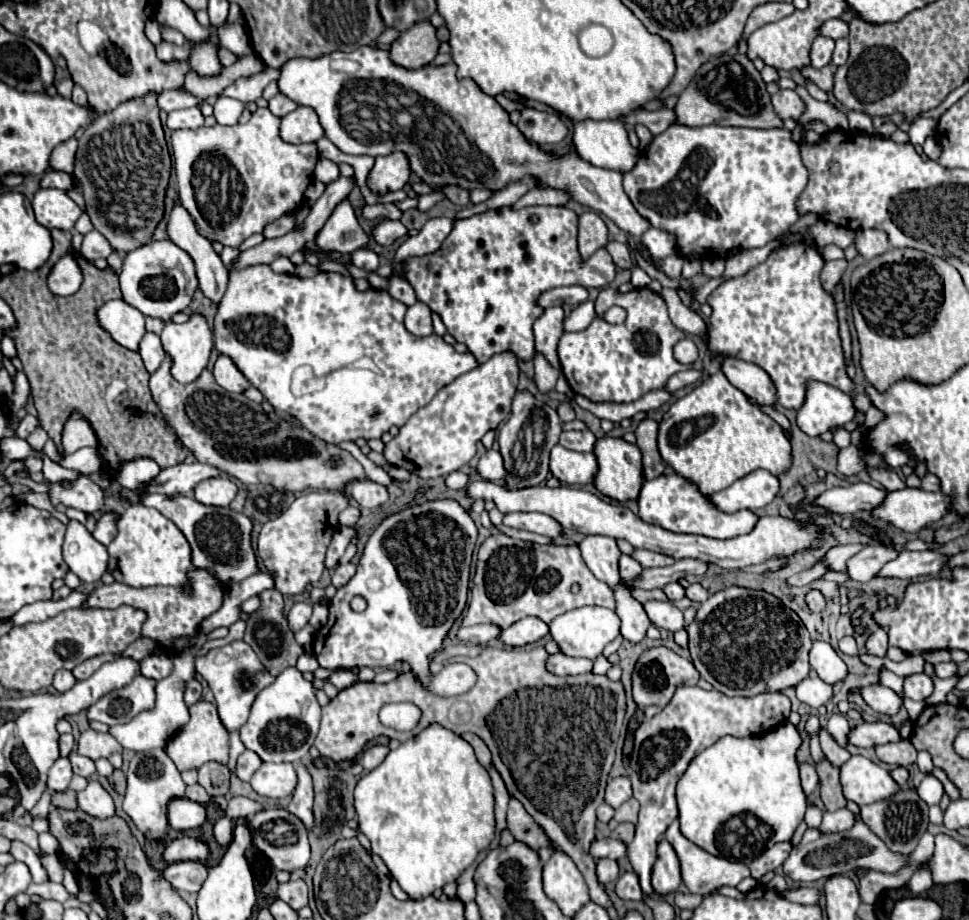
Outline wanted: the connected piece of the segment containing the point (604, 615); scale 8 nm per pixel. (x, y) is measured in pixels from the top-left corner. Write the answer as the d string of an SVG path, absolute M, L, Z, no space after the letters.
M582 606L570 612L564 612L562 616L556 616L550 624L550 634L552 640L558 644L560 652L566 656L584 656L584 658L598 658L602 650L620 636L620 624L618 624L618 614L614 610L602 608L602 606Z

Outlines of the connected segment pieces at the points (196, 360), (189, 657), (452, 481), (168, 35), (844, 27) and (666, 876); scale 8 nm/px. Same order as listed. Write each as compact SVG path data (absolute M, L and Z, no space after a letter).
M190 314L188 322L166 322L162 334L162 346L172 356L172 376L182 382L194 382L206 368L210 350L214 346L212 330L202 314Z
M180 652L174 656L174 668L172 674L158 680L156 682L156 706L152 710L140 712L138 716L134 716L134 720L120 724L120 726L112 726L110 734L126 748L126 750L134 750L134 752L146 752L150 748L164 748L166 742L190 720L188 714L188 706L184 702L184 692L186 692L186 684L190 680L194 680L196 668L194 668L194 660L196 656L192 652Z
M452 472L446 478L446 486L452 488L452 490L464 490L466 484L468 484L468 476L464 472Z
M162 26L162 40L172 42L172 44L176 44L176 46L182 46L182 44L186 42L186 38L184 38L184 36L182 36L178 30L168 28L168 26Z
M834 18L834 20L826 20L820 28L818 28L820 36L826 36L826 38L832 38L832 40L838 40L838 38L846 38L848 36L848 24Z
M662 840L658 844L658 858L652 872L652 892L656 896L666 896L676 892L680 884L682 884L682 876L680 876L678 856L674 848L666 840Z

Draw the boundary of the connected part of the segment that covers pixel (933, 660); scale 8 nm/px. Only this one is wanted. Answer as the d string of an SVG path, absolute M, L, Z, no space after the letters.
M934 650L934 652L922 652L920 654L926 662L930 662L930 664L938 664L938 662L950 662L952 660L952 656L950 656L950 652L948 650Z

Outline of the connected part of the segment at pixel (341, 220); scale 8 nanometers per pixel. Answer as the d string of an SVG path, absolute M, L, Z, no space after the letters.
M342 200L338 208L330 214L324 228L316 236L316 244L324 250L336 250L342 254L352 254L358 248L364 248L368 234L360 228L350 200Z

